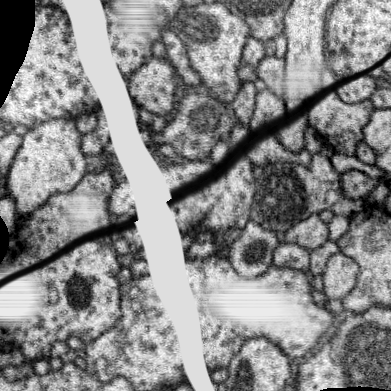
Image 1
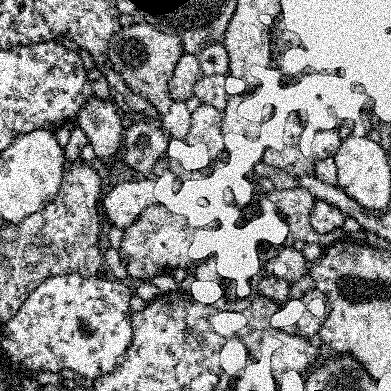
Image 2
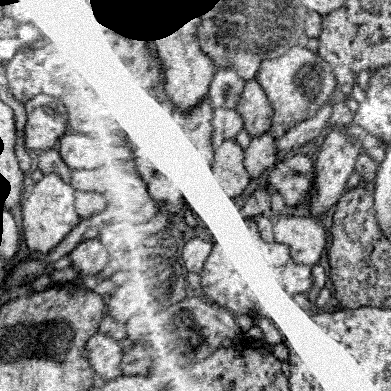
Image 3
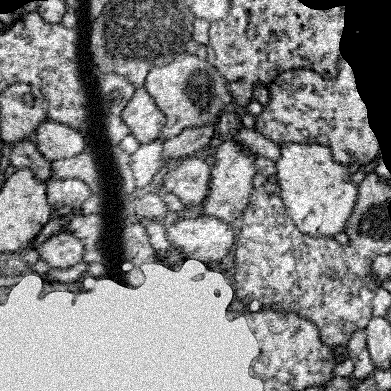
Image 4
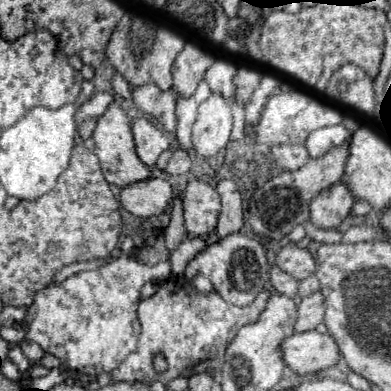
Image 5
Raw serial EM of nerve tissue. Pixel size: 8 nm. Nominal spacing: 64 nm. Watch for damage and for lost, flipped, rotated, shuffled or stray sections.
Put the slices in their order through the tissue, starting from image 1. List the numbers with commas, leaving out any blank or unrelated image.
1, 2, 3, 4, 5

